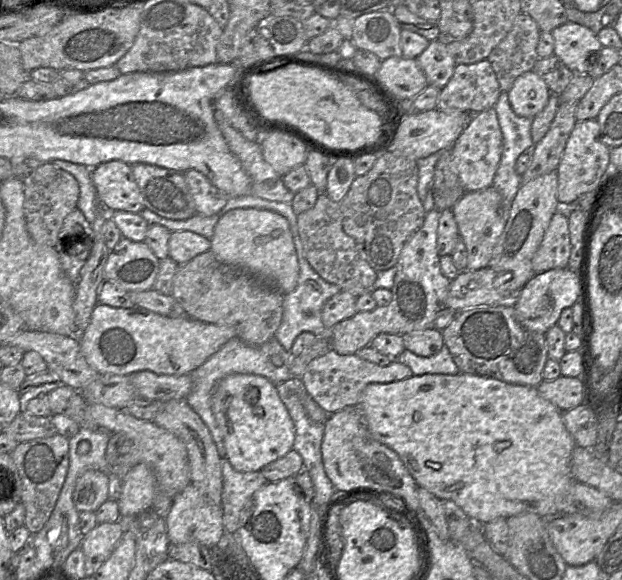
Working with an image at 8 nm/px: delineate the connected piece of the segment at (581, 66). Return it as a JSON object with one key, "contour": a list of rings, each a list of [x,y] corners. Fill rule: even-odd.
{"contour":[[[566,22],[551,31],[554,55],[574,74],[588,73],[588,58],[595,56],[602,45],[590,29],[577,23]]]}

